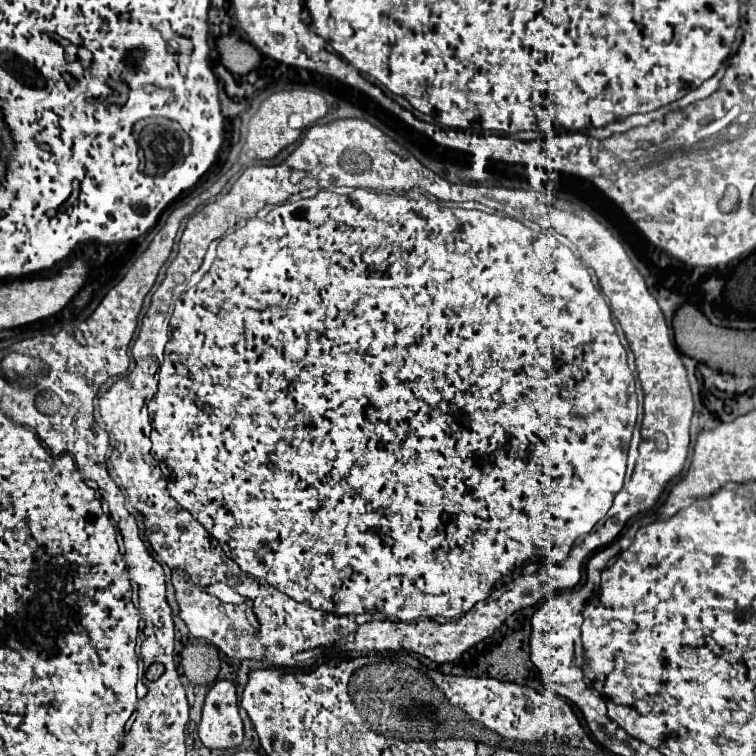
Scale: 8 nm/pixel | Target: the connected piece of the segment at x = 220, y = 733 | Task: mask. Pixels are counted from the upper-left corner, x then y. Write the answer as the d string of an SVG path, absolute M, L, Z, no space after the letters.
M220 680L208 690L198 736L210 750L228 750L242 744L242 718L238 714L238 696L232 682Z

